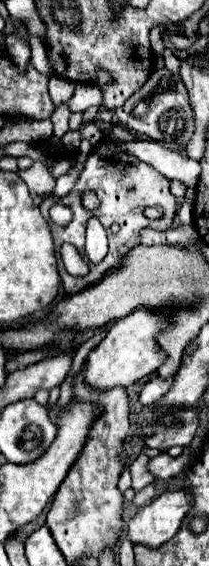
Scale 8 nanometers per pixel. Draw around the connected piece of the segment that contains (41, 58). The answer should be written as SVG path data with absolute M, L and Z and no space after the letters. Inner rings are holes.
M28 34L28 42L30 42L30 48L32 48L32 58L30 62L34 64L34 68L46 76L50 76L50 64L46 64L46 48L44 48L44 42L34 36L34 34Z

